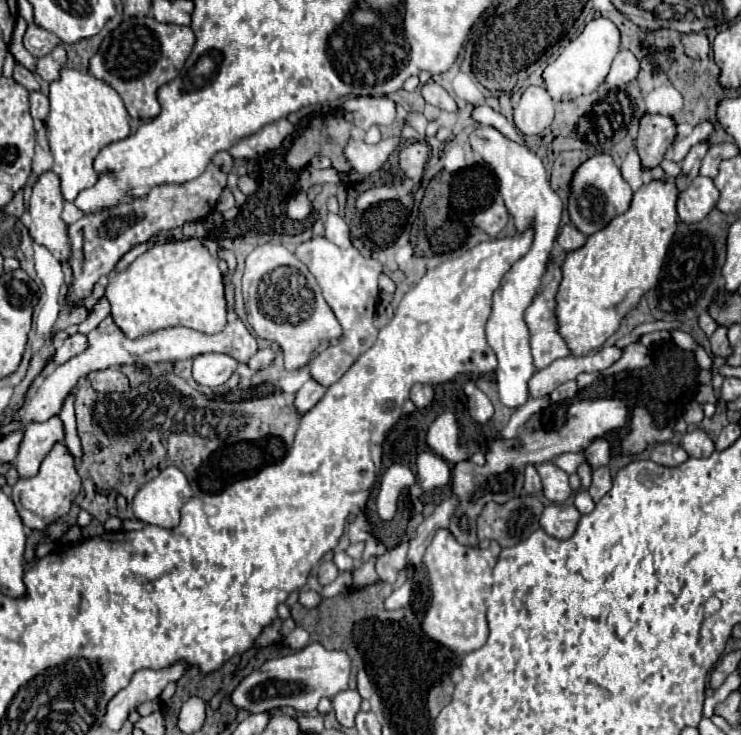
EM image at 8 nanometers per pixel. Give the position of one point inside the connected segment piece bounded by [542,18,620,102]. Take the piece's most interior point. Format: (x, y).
(581, 68)

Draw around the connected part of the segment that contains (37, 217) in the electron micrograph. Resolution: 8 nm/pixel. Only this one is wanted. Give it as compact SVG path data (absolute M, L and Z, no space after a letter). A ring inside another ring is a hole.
M44 172L34 184L28 212L32 216L30 236L36 244L46 246L58 260L68 260L70 242L64 220L60 218L64 198L60 192L58 176L54 172Z

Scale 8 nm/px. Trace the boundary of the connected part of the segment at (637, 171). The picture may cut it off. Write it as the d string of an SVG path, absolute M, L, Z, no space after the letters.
M632 148L622 164L622 176L624 180L632 186L632 190L638 190L642 186L642 166L640 166L640 160L638 160L638 152Z

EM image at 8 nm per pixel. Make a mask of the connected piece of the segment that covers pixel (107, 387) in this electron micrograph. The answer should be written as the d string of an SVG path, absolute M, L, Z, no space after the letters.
M106 368L102 372L90 372L88 380L92 382L92 388L98 392L128 392L130 384L128 378L118 368Z

